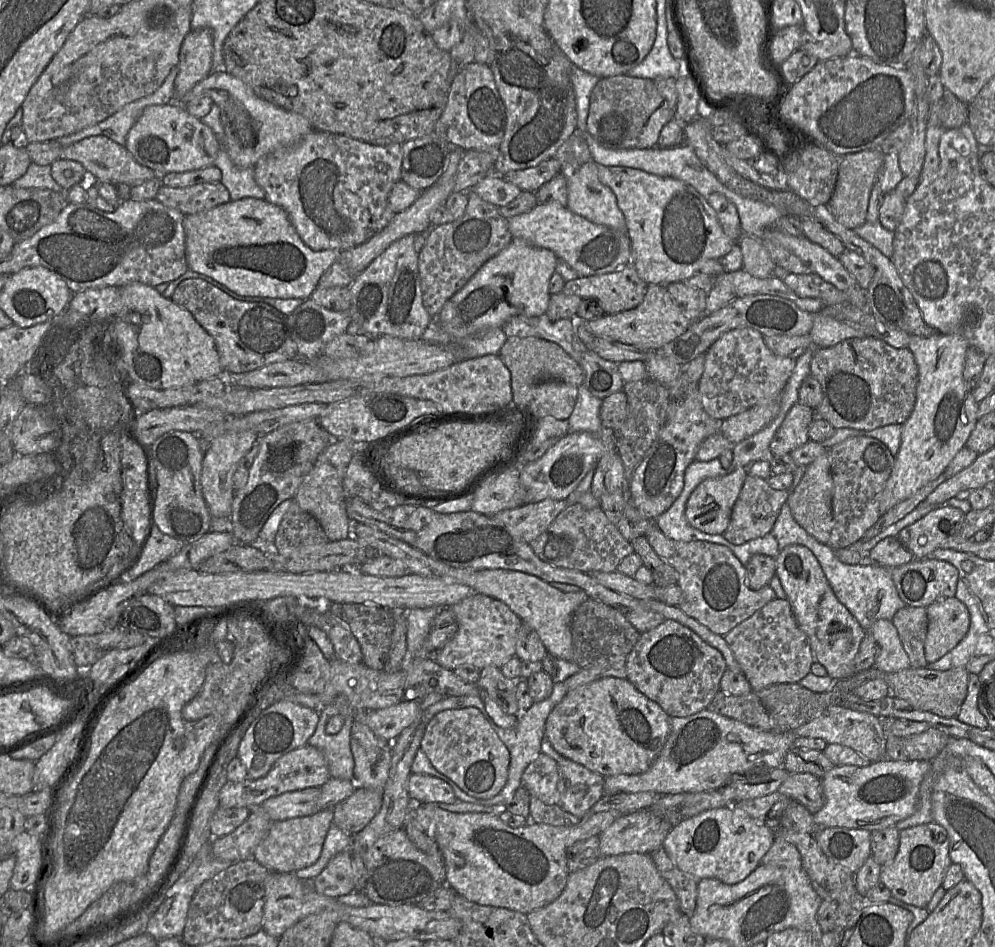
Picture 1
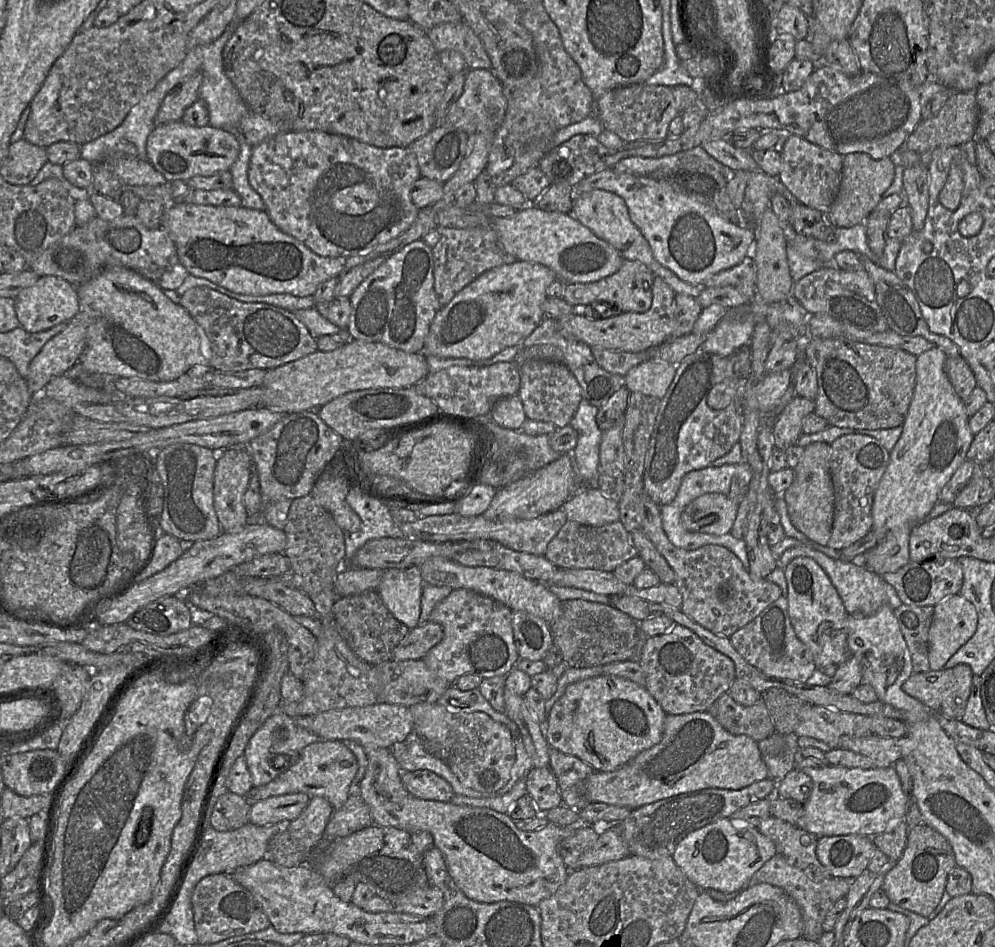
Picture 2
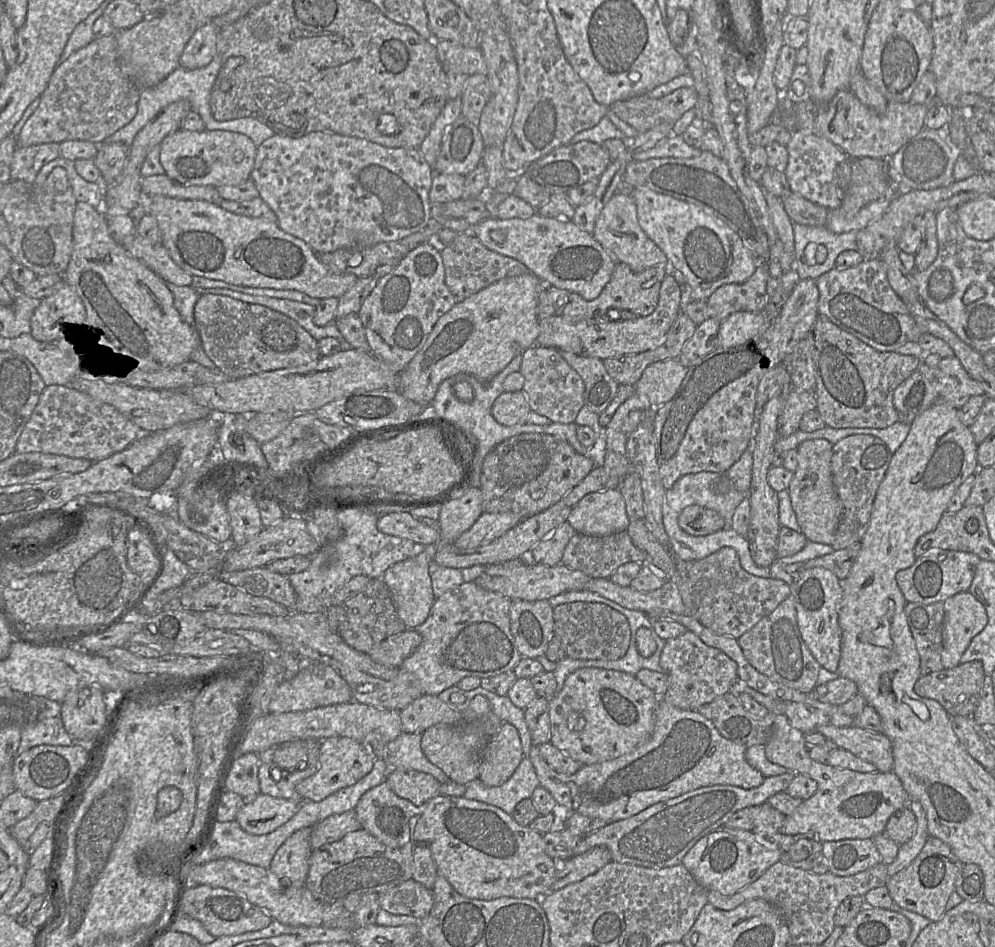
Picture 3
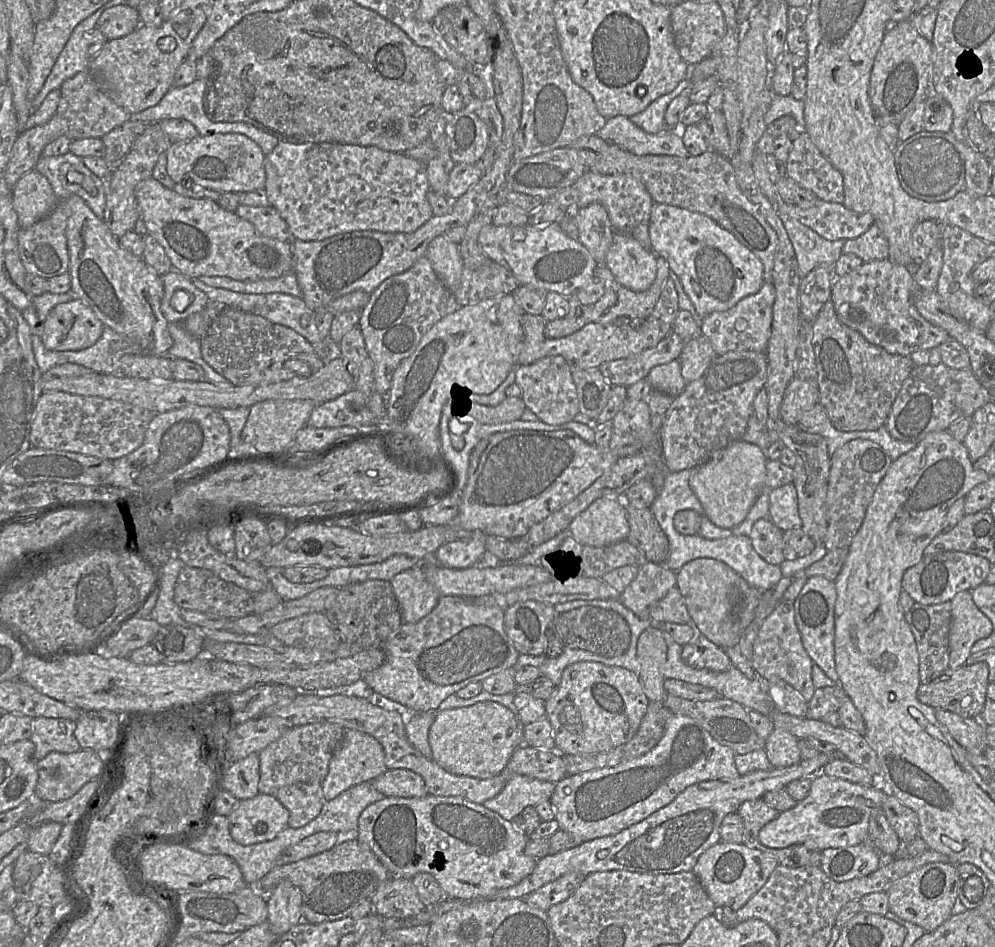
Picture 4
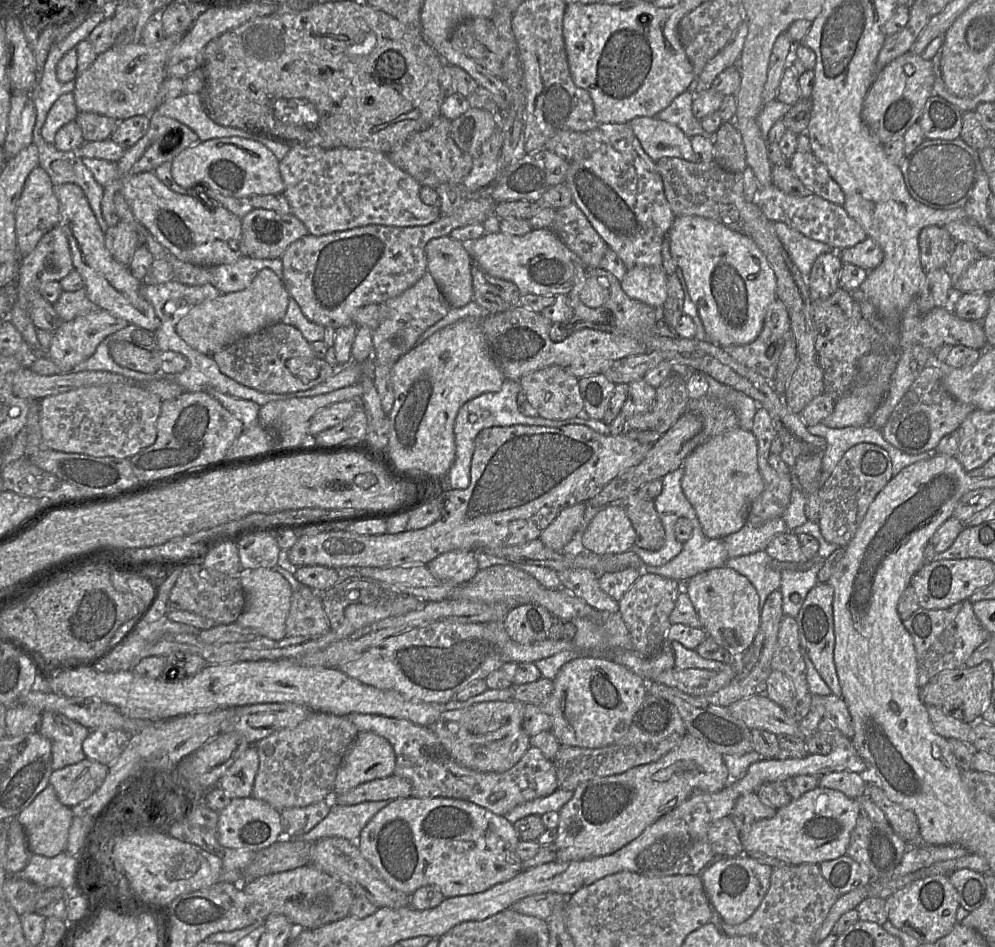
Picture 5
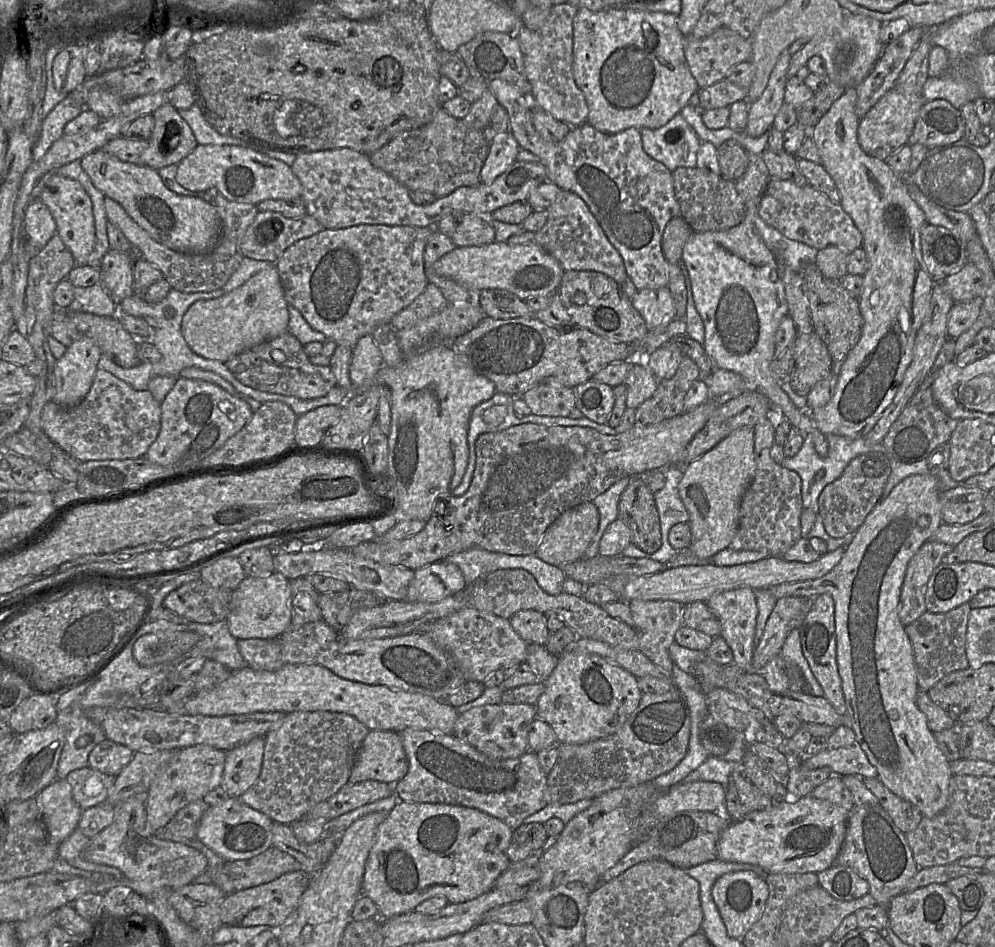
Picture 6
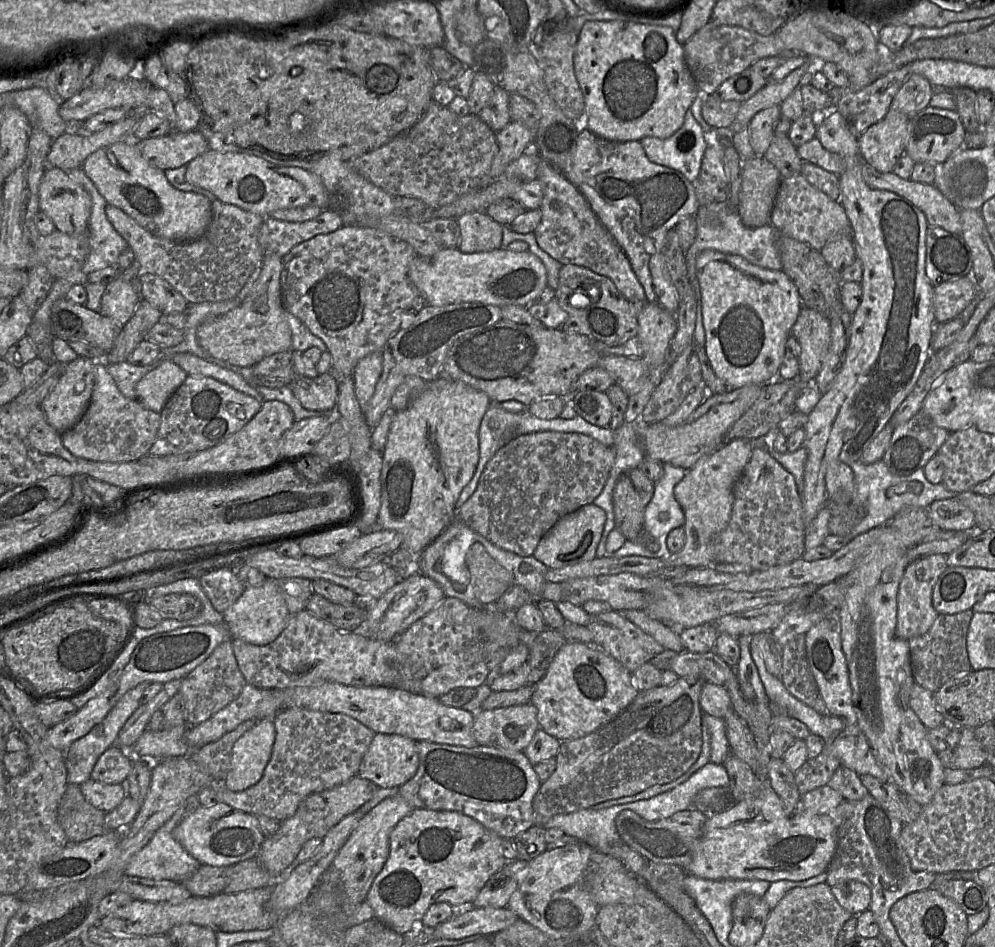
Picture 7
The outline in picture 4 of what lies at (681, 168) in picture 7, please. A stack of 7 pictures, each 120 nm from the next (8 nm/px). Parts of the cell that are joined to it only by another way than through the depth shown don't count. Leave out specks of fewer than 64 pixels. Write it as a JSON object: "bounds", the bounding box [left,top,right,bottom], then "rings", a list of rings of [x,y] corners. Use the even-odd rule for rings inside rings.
{"bounds":[596,116,690,156],"rings":[[[627,116],[609,118],[596,135],[638,156],[690,156],[683,139],[675,131],[650,134],[635,125]]]}

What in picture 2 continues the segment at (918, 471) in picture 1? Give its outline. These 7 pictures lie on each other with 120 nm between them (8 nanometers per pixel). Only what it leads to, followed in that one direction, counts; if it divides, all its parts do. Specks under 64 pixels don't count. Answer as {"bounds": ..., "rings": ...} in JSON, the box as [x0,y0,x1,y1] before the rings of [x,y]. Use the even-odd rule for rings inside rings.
{"bounds":[862,346,974,576],"rings":[[[937,346],[917,356],[914,394],[902,424],[903,431],[890,451],[889,463],[874,494],[871,531],[875,534],[877,543],[864,553],[862,564],[879,576],[894,573],[910,561],[909,538],[912,529],[927,518],[939,501],[942,488],[967,459],[967,451],[974,439],[969,427],[970,417],[966,413],[963,400],[955,393],[944,370],[947,357]]]}

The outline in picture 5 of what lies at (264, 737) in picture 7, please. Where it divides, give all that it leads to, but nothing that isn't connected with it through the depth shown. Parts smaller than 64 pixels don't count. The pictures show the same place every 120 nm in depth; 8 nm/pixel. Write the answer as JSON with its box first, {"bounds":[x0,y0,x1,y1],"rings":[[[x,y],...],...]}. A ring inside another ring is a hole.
{"bounds":[218,746,258,799],"rings":[[[251,746],[221,777],[218,786],[222,788],[231,799],[251,797],[258,769],[258,751],[256,746]]]}

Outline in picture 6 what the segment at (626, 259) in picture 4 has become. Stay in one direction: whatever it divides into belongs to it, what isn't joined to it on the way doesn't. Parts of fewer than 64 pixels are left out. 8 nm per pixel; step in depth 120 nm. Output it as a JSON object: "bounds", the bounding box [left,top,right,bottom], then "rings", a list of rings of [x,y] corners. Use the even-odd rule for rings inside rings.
{"bounds":[631,286,676,331],"rings":[[[668,286],[638,290],[631,301],[649,331],[664,327],[676,318],[674,300]]]}

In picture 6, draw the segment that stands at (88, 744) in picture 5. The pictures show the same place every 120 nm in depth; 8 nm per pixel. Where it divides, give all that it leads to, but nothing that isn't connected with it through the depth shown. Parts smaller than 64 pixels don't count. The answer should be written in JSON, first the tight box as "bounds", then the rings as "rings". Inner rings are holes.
{"bounds":[88,739,134,776],"rings":[[[109,739],[97,744],[89,754],[88,764],[102,773],[116,776],[132,760],[134,752]]]}

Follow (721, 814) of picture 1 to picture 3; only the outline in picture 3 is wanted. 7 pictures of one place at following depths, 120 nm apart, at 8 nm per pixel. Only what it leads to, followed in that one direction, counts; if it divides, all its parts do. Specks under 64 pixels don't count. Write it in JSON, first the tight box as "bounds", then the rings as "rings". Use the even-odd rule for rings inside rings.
{"bounds":[681,827,779,896],"rings":[[[723,827],[701,838],[684,856],[681,865],[707,891],[717,891],[724,896],[732,896],[756,881],[777,862],[779,862],[779,850],[775,845],[771,843],[761,844],[752,831]]]}

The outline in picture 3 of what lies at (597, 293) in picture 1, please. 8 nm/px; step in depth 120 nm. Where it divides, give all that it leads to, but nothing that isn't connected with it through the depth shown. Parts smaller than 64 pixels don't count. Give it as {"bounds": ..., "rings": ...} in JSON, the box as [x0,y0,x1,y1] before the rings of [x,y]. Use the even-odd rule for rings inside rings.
{"bounds":[559,263,667,318],"rings":[[[617,263],[610,281],[594,300],[585,300],[577,293],[568,293],[567,301],[559,312],[563,317],[598,318],[610,308],[629,310],[637,316],[648,316],[657,307],[659,291],[667,270],[664,266],[653,266],[640,272],[633,271],[625,263]]]}

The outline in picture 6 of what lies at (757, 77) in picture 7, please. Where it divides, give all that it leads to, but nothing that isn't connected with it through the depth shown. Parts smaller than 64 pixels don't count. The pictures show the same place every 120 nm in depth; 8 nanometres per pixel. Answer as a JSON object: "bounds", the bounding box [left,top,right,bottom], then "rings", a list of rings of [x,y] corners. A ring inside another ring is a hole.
{"bounds":[696,79,748,111],"rings":[[[723,79],[711,86],[700,88],[696,93],[699,97],[701,111],[720,107],[729,107],[737,101],[744,101],[748,88],[743,88]]]}

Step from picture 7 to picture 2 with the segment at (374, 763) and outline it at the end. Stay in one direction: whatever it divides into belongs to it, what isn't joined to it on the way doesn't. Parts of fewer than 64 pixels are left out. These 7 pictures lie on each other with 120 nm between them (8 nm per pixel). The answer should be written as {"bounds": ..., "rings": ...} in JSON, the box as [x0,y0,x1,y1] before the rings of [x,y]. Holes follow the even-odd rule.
{"bounds":[245,739,357,810],"rings":[[[318,739],[306,746],[299,759],[274,780],[262,786],[253,786],[245,799],[256,803],[269,797],[304,793],[310,798],[324,797],[335,810],[345,803],[351,793],[351,783],[357,771],[357,759],[343,741]]]}

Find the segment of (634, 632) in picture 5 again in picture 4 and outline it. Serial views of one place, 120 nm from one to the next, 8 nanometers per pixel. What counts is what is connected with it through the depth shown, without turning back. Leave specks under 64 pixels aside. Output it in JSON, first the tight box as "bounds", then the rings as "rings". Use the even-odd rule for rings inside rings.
{"bounds":[619,562,676,620],"rings":[[[646,562],[639,567],[636,578],[620,594],[619,601],[642,620],[650,620],[650,607],[676,586],[676,572],[658,564]]]}

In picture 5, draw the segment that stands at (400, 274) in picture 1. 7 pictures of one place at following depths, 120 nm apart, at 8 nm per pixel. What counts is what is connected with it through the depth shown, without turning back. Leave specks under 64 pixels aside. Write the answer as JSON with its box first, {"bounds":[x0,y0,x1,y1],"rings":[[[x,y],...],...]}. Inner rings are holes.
{"bounds":[372,271,451,414],"rings":[[[428,271],[415,285],[401,295],[386,300],[379,307],[379,326],[372,332],[373,372],[382,408],[389,414],[394,404],[394,388],[391,379],[393,366],[415,347],[423,332],[447,315],[451,307]]]}

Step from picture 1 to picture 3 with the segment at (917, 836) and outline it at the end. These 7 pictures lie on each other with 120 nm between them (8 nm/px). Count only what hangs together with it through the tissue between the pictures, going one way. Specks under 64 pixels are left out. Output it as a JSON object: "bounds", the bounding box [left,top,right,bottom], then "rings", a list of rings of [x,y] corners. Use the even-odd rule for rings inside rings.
{"bounds":[886,836,963,922],"rings":[[[929,836],[918,856],[906,868],[889,878],[886,887],[894,904],[931,922],[937,922],[945,914],[945,906],[955,891],[956,879],[963,865],[946,843]]]}

